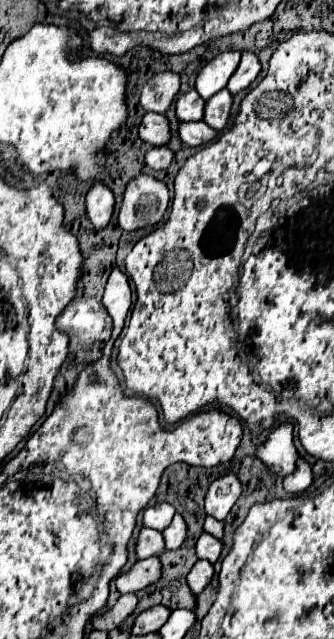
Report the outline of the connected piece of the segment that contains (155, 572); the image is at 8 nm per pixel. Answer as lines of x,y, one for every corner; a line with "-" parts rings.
146,558
146,560
138,560
130,572
122,572
116,578
116,588
120,594
128,594
128,592
138,592
144,590
146,586
158,582
162,576
162,562
160,558

